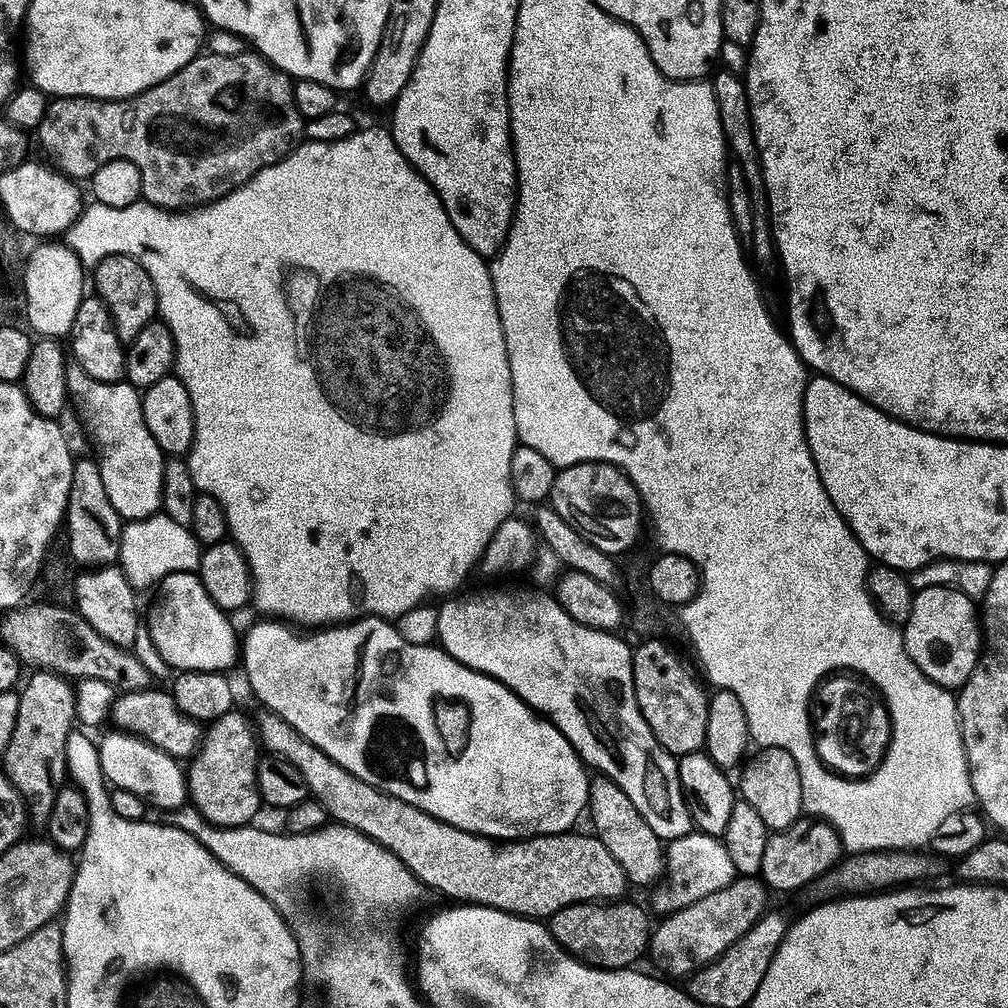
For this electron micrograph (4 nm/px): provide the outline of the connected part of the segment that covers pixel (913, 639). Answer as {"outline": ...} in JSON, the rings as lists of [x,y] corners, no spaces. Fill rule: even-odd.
{"outline":[[[927,588],[916,592],[910,618],[907,624],[903,625],[902,631],[906,650],[914,666],[918,666],[918,670],[922,670],[922,674],[926,674],[930,682],[949,690],[959,690],[974,674],[982,651],[982,620],[978,615],[977,601],[959,588]]]}

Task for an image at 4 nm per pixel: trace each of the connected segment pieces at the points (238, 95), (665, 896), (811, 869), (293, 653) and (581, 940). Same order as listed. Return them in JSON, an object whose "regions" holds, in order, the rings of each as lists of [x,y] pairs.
{"regions":[[[[246,50],[241,56],[235,56],[234,58],[201,54],[196,59],[191,60],[182,70],[178,70],[178,74],[166,78],[158,86],[154,86],[150,90],[132,97],[130,100],[53,99],[46,110],[46,118],[39,126],[38,135],[40,135],[40,144],[44,147],[45,152],[56,160],[56,163],[54,163],[55,167],[70,180],[75,182],[83,182],[82,180],[84,182],[91,181],[92,176],[98,174],[98,170],[102,170],[102,166],[106,166],[115,160],[134,162],[134,166],[138,166],[138,170],[142,174],[143,199],[147,203],[154,205],[155,208],[162,209],[164,212],[186,212],[216,203],[223,196],[229,196],[231,192],[235,192],[236,189],[241,188],[244,184],[249,184],[262,170],[266,170],[280,160],[286,159],[297,145],[301,143],[304,136],[305,123],[304,116],[296,105],[296,84],[292,77],[275,68],[263,56]]],[[[693,832],[669,843],[665,851],[665,867],[668,884],[659,885],[653,891],[655,894],[652,898],[653,909],[651,908],[654,914],[656,912],[662,918],[724,890],[738,878],[734,862],[723,841],[701,832]]],[[[801,818],[788,831],[769,835],[760,876],[773,893],[796,892],[799,888],[800,892],[839,865],[841,860],[840,835],[822,820]]],[[[366,616],[351,624],[329,626],[323,630],[313,631],[312,636],[303,636],[303,631],[284,622],[264,622],[256,624],[242,640],[242,669],[248,675],[248,684],[256,691],[258,699],[264,703],[267,711],[278,714],[302,738],[306,738],[322,754],[334,758],[350,774],[362,782],[430,814],[443,824],[454,826],[463,832],[472,832],[476,836],[486,836],[497,842],[523,842],[538,836],[559,836],[573,831],[576,819],[585,815],[588,808],[588,789],[590,787],[589,769],[581,760],[574,746],[562,735],[551,722],[545,722],[539,715],[523,703],[506,685],[500,684],[493,677],[467,668],[456,661],[440,646],[414,646],[406,642],[399,634],[395,623],[379,620],[376,616]]],[[[593,902],[575,904],[564,908],[550,917],[552,937],[570,956],[575,956],[583,964],[592,961],[592,952],[596,952],[596,963],[593,968],[603,968],[605,964],[621,964],[623,968],[632,968],[650,948],[654,931],[653,921],[648,921],[649,913],[629,902]]]]}

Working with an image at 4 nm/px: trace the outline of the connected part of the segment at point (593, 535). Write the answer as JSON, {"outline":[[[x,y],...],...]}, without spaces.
{"outline":[[[579,464],[573,468],[563,469],[553,484],[550,507],[574,531],[582,534],[582,538],[586,538],[594,546],[598,546],[598,550],[613,558],[620,558],[623,552],[630,551],[639,542],[640,531],[646,528],[646,509],[638,490],[632,484],[630,477],[619,468],[615,468],[613,464]]]}

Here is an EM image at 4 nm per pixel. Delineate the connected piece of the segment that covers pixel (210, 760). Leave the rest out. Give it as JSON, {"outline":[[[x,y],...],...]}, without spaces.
{"outline":[[[233,710],[207,725],[200,751],[186,768],[188,800],[200,817],[216,830],[244,830],[262,809],[258,770],[262,745],[257,732],[240,710]]]}

